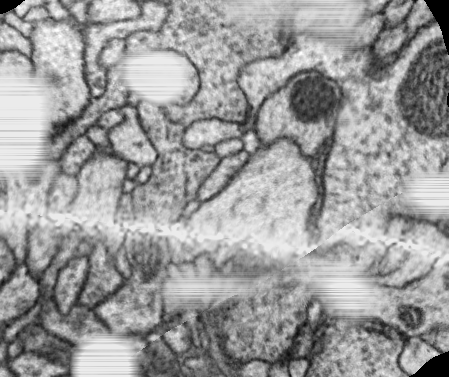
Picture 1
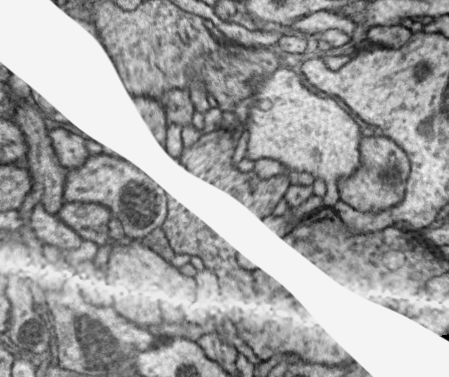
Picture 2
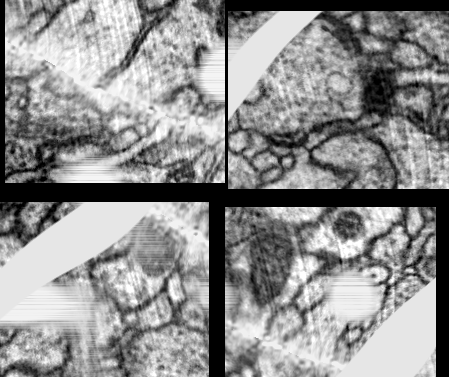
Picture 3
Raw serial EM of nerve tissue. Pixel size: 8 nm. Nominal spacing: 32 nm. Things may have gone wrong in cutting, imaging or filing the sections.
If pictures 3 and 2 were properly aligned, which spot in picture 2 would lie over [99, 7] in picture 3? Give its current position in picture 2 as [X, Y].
[325, 157]

